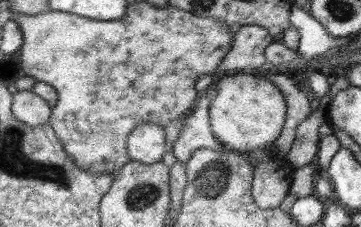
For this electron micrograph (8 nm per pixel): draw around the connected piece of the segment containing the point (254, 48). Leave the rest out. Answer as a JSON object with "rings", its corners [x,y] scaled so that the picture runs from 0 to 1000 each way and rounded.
{"rings":[[[665,115],[607,308],[715,304],[734,282],[734,216],[762,176],[726,115]]]}

